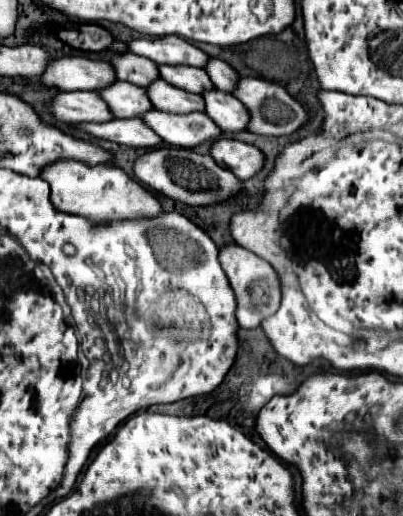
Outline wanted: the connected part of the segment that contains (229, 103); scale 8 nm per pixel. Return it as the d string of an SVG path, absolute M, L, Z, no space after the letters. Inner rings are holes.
M210 89L202 93L204 97L204 113L226 133L244 131L248 123L248 111L244 111L244 105L236 101L230 93L224 93L220 89Z

